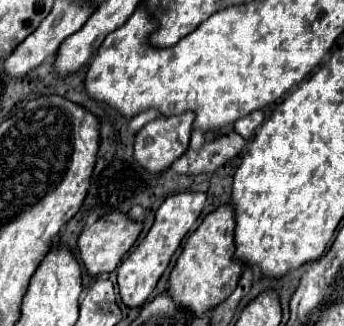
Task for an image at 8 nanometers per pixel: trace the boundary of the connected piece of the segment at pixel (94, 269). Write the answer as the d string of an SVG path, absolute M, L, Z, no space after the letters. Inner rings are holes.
M108 213L104 217L100 217L94 225L84 229L78 237L78 253L80 253L80 259L82 259L88 275L98 277L100 273L112 273L118 267L118 263L122 261L122 257L128 253L128 249L136 243L140 231L142 231L142 223L132 221L124 213Z

